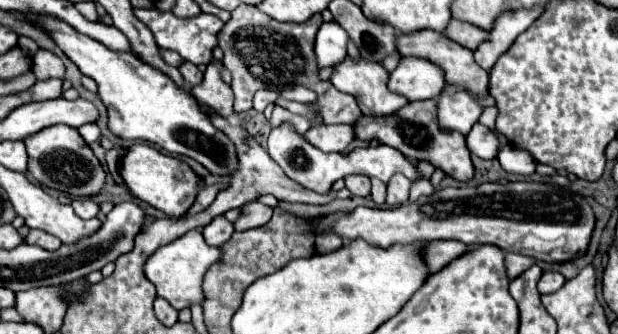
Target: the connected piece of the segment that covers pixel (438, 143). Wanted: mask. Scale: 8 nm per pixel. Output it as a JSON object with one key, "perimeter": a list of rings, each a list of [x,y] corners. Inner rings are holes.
{"perimeter":[[[434,99],[432,101],[412,101],[412,103],[404,105],[404,109],[400,109],[400,113],[394,113],[392,117],[360,117],[352,127],[354,127],[354,135],[360,141],[376,139],[378,143],[384,143],[384,145],[390,145],[390,147],[398,149],[408,159],[426,159],[432,165],[436,165],[438,169],[442,169],[446,175],[454,177],[456,181],[470,181],[474,177],[474,165],[470,161],[470,151],[466,147],[464,135],[438,127],[438,121],[436,121],[436,101]]]}

